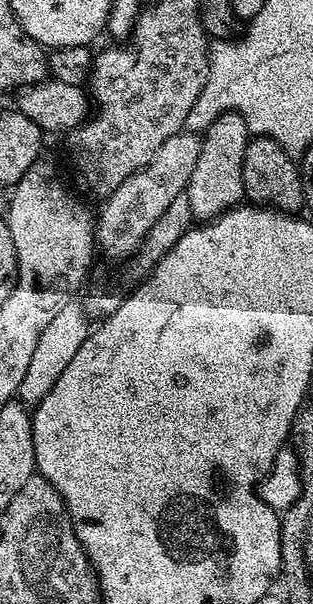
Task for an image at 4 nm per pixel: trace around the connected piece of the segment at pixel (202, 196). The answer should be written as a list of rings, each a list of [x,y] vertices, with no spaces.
[[[221,113],[212,125],[203,130],[198,163],[194,163],[194,175],[190,175],[186,190],[190,211],[197,222],[210,221],[221,213],[235,209],[245,200],[242,159],[246,155],[249,140],[248,122],[244,113]]]

